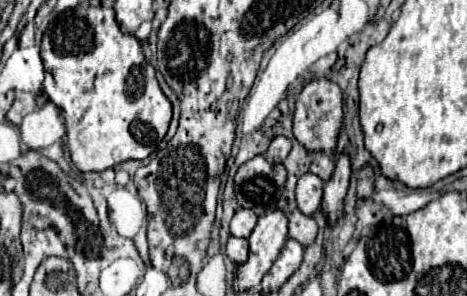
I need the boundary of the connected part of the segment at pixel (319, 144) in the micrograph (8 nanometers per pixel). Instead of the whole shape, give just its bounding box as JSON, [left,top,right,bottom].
[294,80,342,156]

